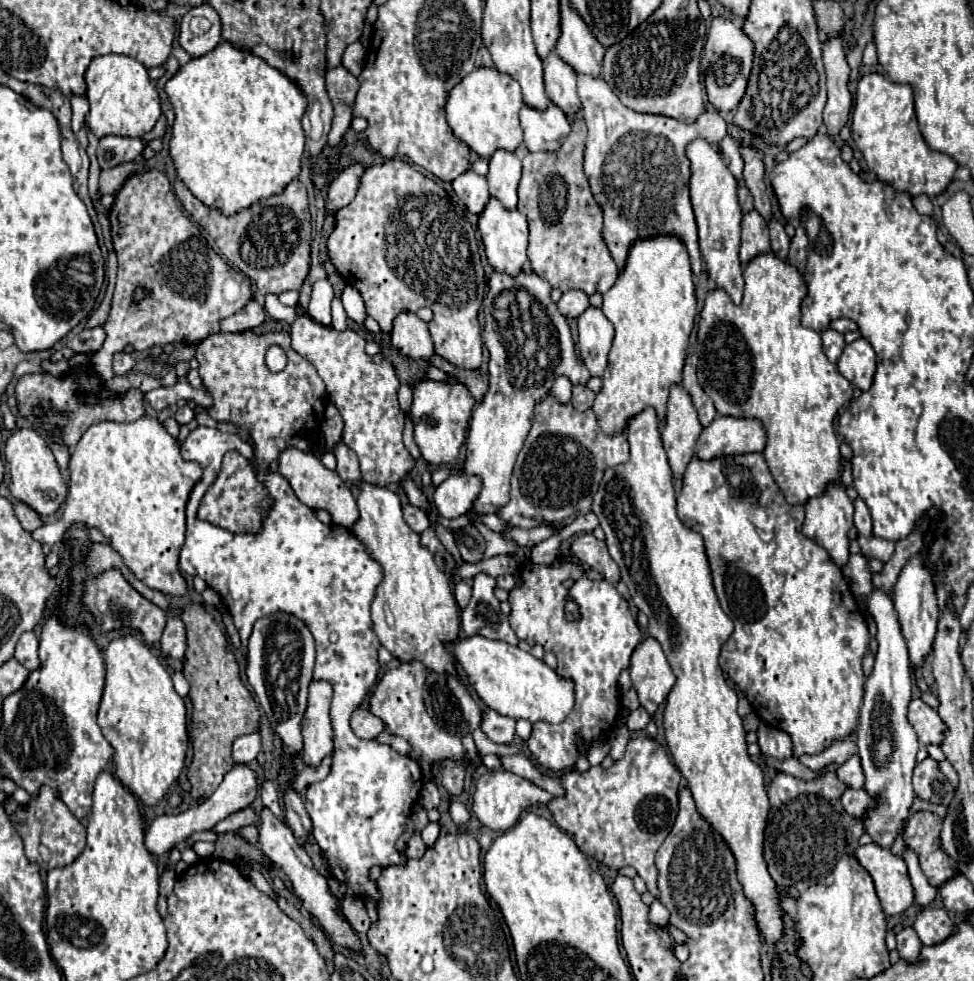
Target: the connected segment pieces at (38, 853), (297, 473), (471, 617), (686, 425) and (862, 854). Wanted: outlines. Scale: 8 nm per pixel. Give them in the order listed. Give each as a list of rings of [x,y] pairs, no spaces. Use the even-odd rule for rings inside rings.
[[[42,787],[38,797],[34,797],[28,807],[20,807],[10,819],[24,841],[28,859],[32,859],[32,863],[40,865],[44,871],[66,867],[84,851],[86,827],[68,811],[68,807],[50,787]]]
[[[286,449],[282,455],[280,455],[280,475],[284,475],[288,479],[288,483],[292,485],[296,497],[312,507],[314,511],[316,509],[324,509],[332,515],[332,523],[340,525],[340,527],[348,527],[348,529],[354,529],[352,525],[358,521],[358,507],[356,507],[356,499],[352,495],[352,489],[346,487],[346,483],[338,477],[338,473],[334,471],[328,471],[318,457],[314,455],[308,455],[300,449]]]
[[[480,573],[480,575],[474,577],[472,599],[470,599],[468,607],[462,609],[462,629],[464,629],[464,633],[468,637],[470,635],[482,635],[482,637],[488,637],[488,639],[500,639],[500,641],[506,641],[510,645],[518,645],[518,637],[510,629],[508,617],[500,611],[500,601],[496,599],[494,589],[496,589],[496,579],[494,577],[488,577],[484,573]]]
[[[682,385],[670,387],[668,411],[662,427],[662,441],[668,453],[668,461],[674,477],[680,481],[686,465],[694,457],[696,441],[702,433],[698,413],[694,409],[690,393]]]
[[[876,843],[856,849],[856,859],[870,873],[886,915],[906,911],[914,903],[914,887],[902,857]]]

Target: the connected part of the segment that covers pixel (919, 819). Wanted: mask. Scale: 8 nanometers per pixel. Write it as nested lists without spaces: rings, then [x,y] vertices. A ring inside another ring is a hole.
[[[932,811],[912,813],[904,825],[904,843],[918,853],[922,873],[932,887],[942,887],[956,875],[952,859],[940,849],[942,817]]]

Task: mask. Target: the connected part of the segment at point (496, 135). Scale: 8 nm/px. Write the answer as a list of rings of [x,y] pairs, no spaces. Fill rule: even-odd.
[[[476,67],[448,93],[446,121],[454,135],[468,143],[472,151],[490,159],[496,149],[514,151],[522,143],[522,127],[518,121],[522,103],[520,85],[512,75],[500,73],[494,67]]]

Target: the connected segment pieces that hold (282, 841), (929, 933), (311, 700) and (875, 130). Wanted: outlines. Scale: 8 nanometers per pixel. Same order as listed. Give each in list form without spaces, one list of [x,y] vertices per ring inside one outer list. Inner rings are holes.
[[[262,809],[262,813],[260,813],[260,849],[262,849],[262,853],[264,853],[274,865],[278,865],[278,867],[286,873],[286,877],[292,881],[294,891],[302,897],[304,907],[310,911],[312,917],[316,917],[316,919],[320,921],[320,925],[322,925],[324,931],[334,939],[334,943],[340,943],[340,945],[350,947],[352,951],[358,951],[358,949],[360,949],[360,939],[354,935],[352,927],[350,927],[346,921],[342,921],[342,919],[336,915],[336,911],[334,911],[336,903],[334,903],[334,897],[332,897],[332,893],[330,893],[330,889],[328,889],[328,879],[322,877],[322,875],[314,869],[312,859],[308,857],[308,853],[304,851],[304,847],[296,841],[296,837],[292,835],[292,831],[290,831],[284,823],[280,823],[268,809]]]
[[[924,907],[916,915],[916,919],[912,923],[912,929],[918,933],[918,937],[924,945],[936,945],[936,943],[944,941],[948,935],[952,935],[954,923],[948,917],[946,909]]]
[[[312,681],[308,695],[308,709],[302,719],[304,749],[302,757],[310,767],[316,767],[324,755],[332,753],[332,725],[330,725],[332,685],[328,681]]]
[[[868,73],[858,83],[852,111],[852,139],[878,179],[908,195],[940,195],[958,167],[952,157],[936,153],[926,145],[914,113],[912,87],[892,83],[882,73]]]

